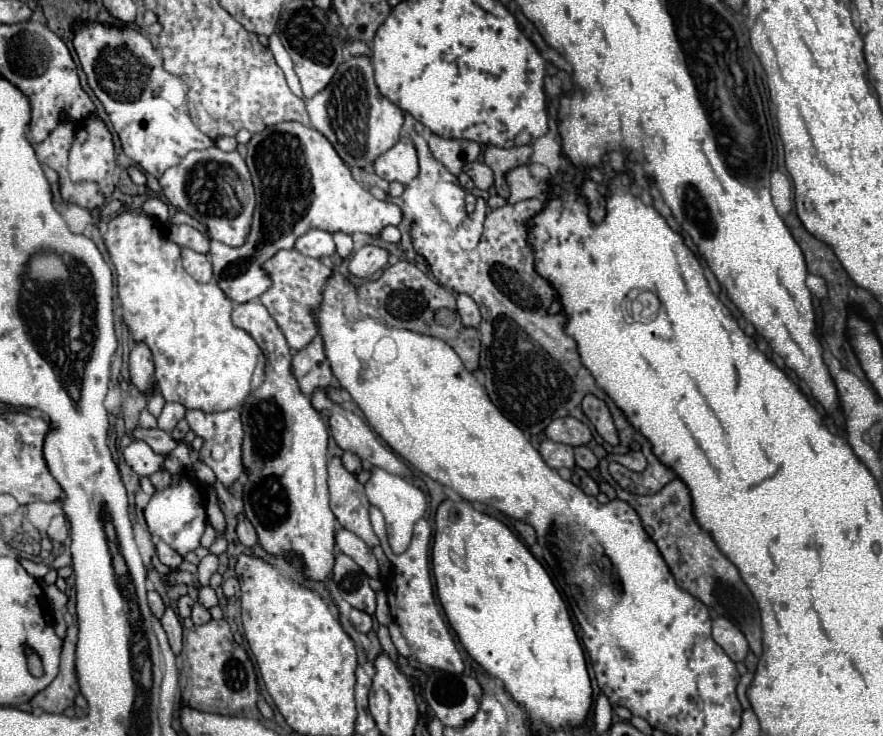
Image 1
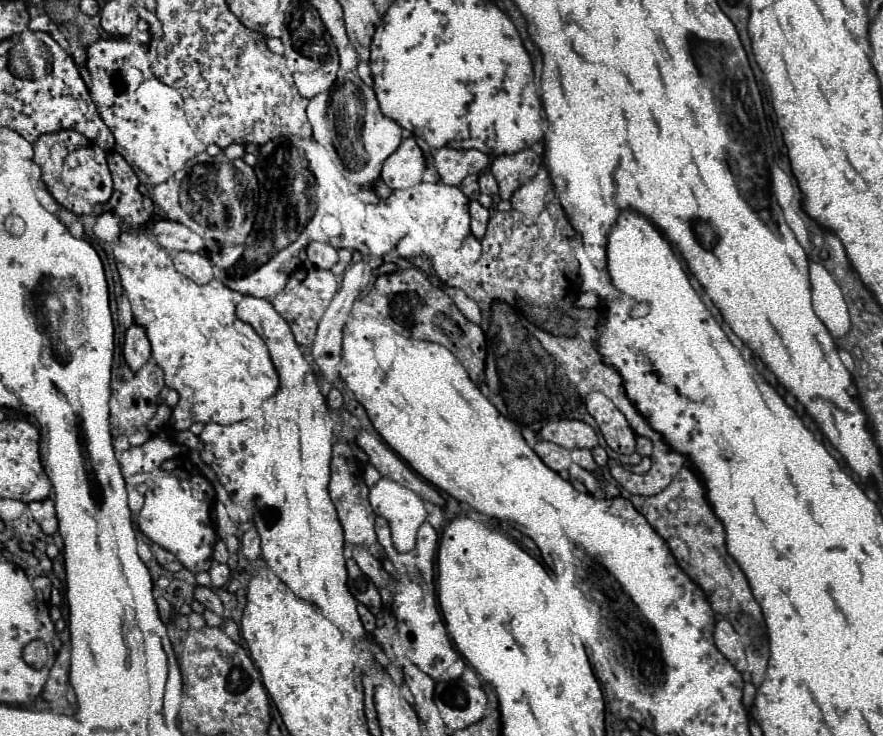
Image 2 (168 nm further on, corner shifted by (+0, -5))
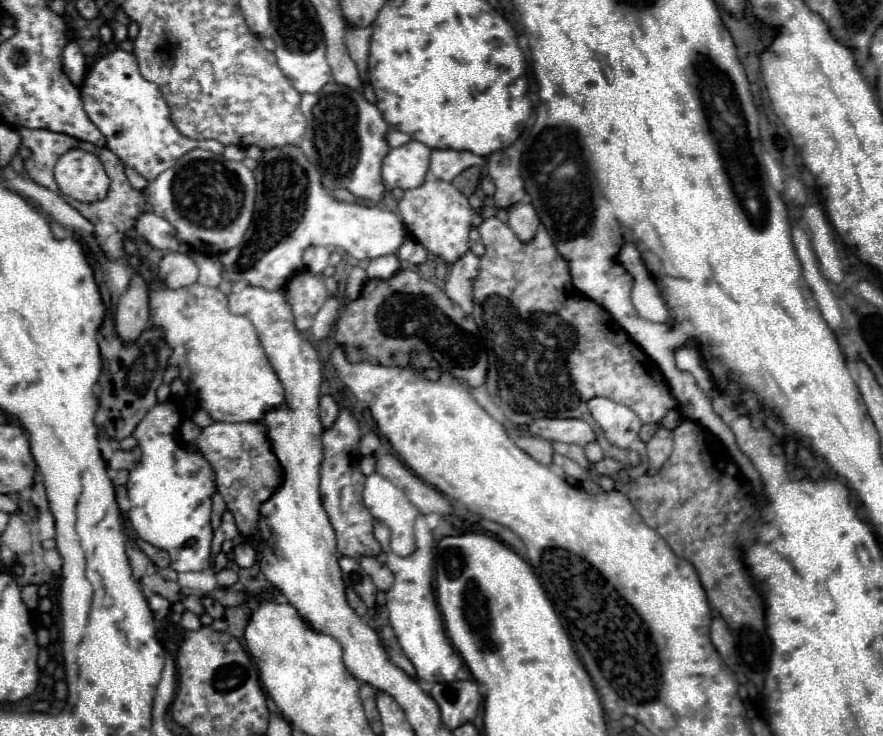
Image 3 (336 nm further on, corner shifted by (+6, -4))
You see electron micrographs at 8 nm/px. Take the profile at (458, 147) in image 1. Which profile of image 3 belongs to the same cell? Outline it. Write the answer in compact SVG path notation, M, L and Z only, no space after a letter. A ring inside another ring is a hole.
M433 149L431 151L431 171L441 181L455 179L461 171L483 165L485 159L471 153L471 151L453 151L453 149Z

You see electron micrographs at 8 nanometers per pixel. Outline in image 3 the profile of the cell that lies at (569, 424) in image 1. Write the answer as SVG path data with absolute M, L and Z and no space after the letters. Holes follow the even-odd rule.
M535 419L531 425L531 435L543 437L547 441L561 441L561 443L577 443L587 445L595 441L595 433L589 423L581 419Z

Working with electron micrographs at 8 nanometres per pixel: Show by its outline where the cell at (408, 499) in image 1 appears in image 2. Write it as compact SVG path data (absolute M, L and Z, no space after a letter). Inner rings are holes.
M381 478L369 490L369 502L375 514L389 522L395 548L399 552L409 552L415 546L419 526L427 520L423 498L391 478Z

